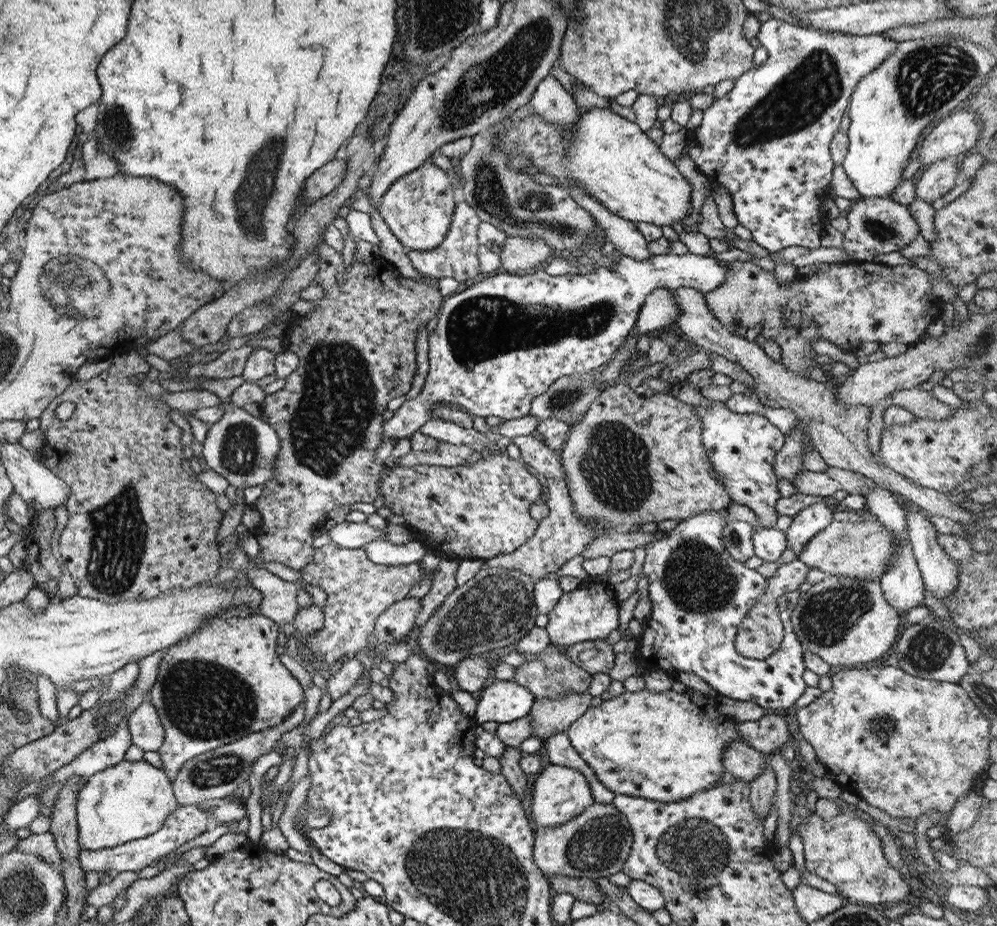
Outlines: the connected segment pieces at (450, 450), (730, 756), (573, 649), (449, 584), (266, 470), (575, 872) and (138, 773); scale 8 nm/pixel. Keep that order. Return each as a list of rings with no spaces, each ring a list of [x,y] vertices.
[[[437,442],[437,447],[434,450],[428,450],[428,452],[408,452],[399,458],[392,458],[388,464],[396,464],[412,466],[412,465],[434,465],[453,467],[463,463],[469,459],[471,453],[473,453],[469,446],[449,444],[448,442]]]
[[[744,741],[734,742],[722,752],[724,770],[748,784],[764,772],[766,768],[764,760],[766,755],[763,752],[752,748]]]
[[[605,639],[580,642],[565,647],[567,656],[590,675],[598,673],[608,674],[613,668],[615,653],[613,646]]]
[[[446,554],[441,555],[438,572],[432,580],[432,588],[422,597],[422,607],[416,615],[416,627],[421,627],[443,603],[443,600],[458,585],[456,584],[456,572],[462,558],[450,558]]]
[[[228,398],[224,403],[226,404],[224,415],[208,428],[206,440],[202,444],[204,465],[224,476],[229,484],[237,487],[238,491],[248,486],[265,485],[274,478],[274,462],[281,450],[280,437],[270,423],[252,416],[242,407],[233,405]]]
[[[594,801],[582,814],[562,825],[538,827],[535,831],[533,857],[545,876],[564,875],[594,881],[623,870],[632,842],[633,832],[626,815],[614,804]]]
[[[144,760],[118,762],[114,766],[102,769],[89,778],[86,787],[77,796],[76,822],[78,822],[78,846],[80,850],[102,850],[126,844],[154,834],[160,830],[166,817],[178,809],[172,782],[162,769],[156,768]]]

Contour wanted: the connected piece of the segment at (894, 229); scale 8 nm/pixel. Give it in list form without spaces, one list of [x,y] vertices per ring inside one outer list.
[[[860,199],[852,204],[846,217],[850,226],[844,234],[841,248],[850,257],[840,262],[870,262],[877,254],[900,252],[921,234],[918,223],[909,208],[898,204],[893,199]]]

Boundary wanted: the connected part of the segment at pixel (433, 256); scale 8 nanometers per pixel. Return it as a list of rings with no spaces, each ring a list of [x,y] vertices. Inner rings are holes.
[[[460,202],[455,206],[447,238],[438,246],[438,249],[430,251],[407,250],[412,266],[424,276],[435,277],[436,279],[450,277],[459,283],[468,280],[468,278],[474,278],[480,273],[478,250],[481,245],[477,236],[480,224],[481,220],[476,212],[466,202]]]

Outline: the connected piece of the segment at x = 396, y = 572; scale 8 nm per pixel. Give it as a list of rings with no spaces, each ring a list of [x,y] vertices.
[[[332,542],[315,549],[312,561],[301,571],[304,583],[323,588],[327,599],[323,611],[324,626],[316,634],[304,634],[299,644],[305,646],[306,640],[306,647],[312,650],[313,656],[322,665],[330,667],[343,663],[364,647],[372,646],[378,616],[406,597],[416,582],[424,580],[422,563],[398,566],[374,564],[363,547],[348,549]]]

